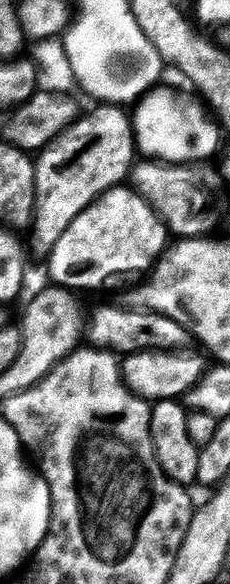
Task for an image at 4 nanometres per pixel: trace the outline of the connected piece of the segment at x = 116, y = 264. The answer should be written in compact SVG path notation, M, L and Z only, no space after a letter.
M117 188L107 190L97 202L86 208L86 212L82 212L82 216L78 216L78 220L74 220L74 224L70 224L70 228L66 228L66 232L62 232L62 240L58 240L54 252L46 259L46 266L57 287L73 292L96 290L106 285L108 278L116 278L119 274L143 275L151 271L169 242L170 231L152 211L150 204L146 204L146 200L142 200L131 188Z

